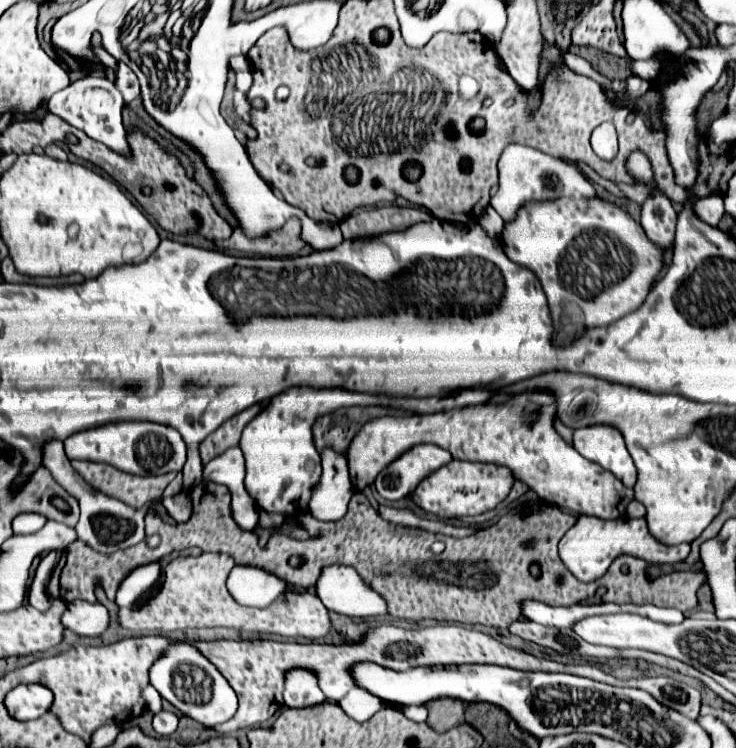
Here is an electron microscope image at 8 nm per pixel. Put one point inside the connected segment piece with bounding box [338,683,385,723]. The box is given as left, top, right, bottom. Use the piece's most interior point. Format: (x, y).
(359, 704)

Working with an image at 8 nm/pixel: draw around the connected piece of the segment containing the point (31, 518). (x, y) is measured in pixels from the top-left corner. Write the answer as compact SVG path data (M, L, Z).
M20 513L16 515L16 519L12 521L12 527L14 527L14 533L20 533L20 535L30 535L30 533L36 533L40 531L44 525L46 525L46 517L40 515L40 513Z

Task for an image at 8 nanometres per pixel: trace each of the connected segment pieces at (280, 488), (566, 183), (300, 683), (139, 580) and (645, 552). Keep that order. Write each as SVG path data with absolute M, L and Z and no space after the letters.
M288 387L270 399L270 403L246 425L240 449L246 457L246 489L260 509L272 513L286 513L298 517L308 511L308 501L314 485L320 481L320 453L314 447L312 425L326 413L334 413L342 407L366 407L380 405L412 413L436 413L464 405L486 403L490 391L484 389L460 389L446 397L388 397L374 393L348 391L342 387L318 389L318 387Z
M508 145L500 157L498 163L498 171L500 171L500 189L498 193L492 197L492 205L494 209L500 213L496 213L492 209L492 205L488 205L480 217L480 227L486 231L488 237L492 239L500 239L502 229L504 229L504 221L514 221L518 209L522 209L526 203L530 201L554 201L554 199L562 199L562 197L584 197L584 199L594 199L596 189L592 187L592 183L588 181L588 177L584 177L580 173L580 169L572 163L566 161L556 161L550 155L540 153L538 149L532 147L524 147L524 145Z
M290 669L284 677L284 705L286 707L312 707L324 703L324 693L318 687L316 673L310 669Z
M148 563L142 567L136 567L128 579L122 581L118 593L116 593L116 603L120 607L132 607L138 597L142 597L146 591L150 591L156 581L160 579L160 565L158 563Z
M633 500L628 505L626 513L627 517L612 519L612 521L580 515L576 525L568 529L568 533L560 541L560 559L564 561L564 565L568 569L572 569L576 579L598 579L598 577L602 577L606 573L606 569L610 567L610 563L622 554L644 559L654 565L674 565L688 557L688 553L690 553L688 543L682 543L676 547L666 547L650 535L646 519L644 519L646 509L642 503Z

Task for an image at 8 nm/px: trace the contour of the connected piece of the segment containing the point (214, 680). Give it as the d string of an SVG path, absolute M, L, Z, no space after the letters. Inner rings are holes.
M174 643L164 651L164 657L160 657L150 669L150 685L160 693L162 699L172 703L184 715L202 717L202 725L214 727L224 723L238 709L234 689L206 657L200 657L200 651L196 651L196 647L190 643Z

